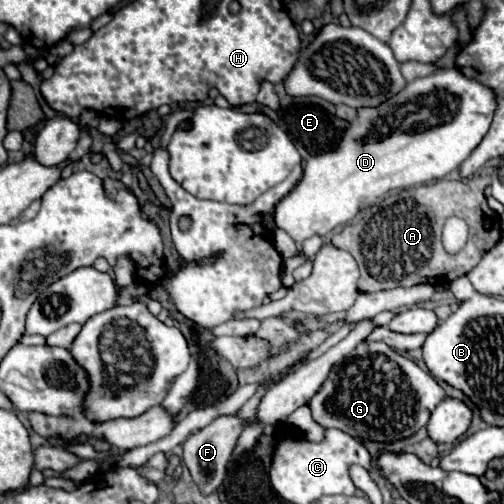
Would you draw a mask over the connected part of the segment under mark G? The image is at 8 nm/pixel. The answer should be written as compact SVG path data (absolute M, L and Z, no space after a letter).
M370 342L360 344L344 362L332 368L328 380L312 396L310 408L314 420L324 428L338 428L354 438L394 442L426 426L432 410L444 398L444 388L428 370L422 370L416 362L404 358L384 342Z

